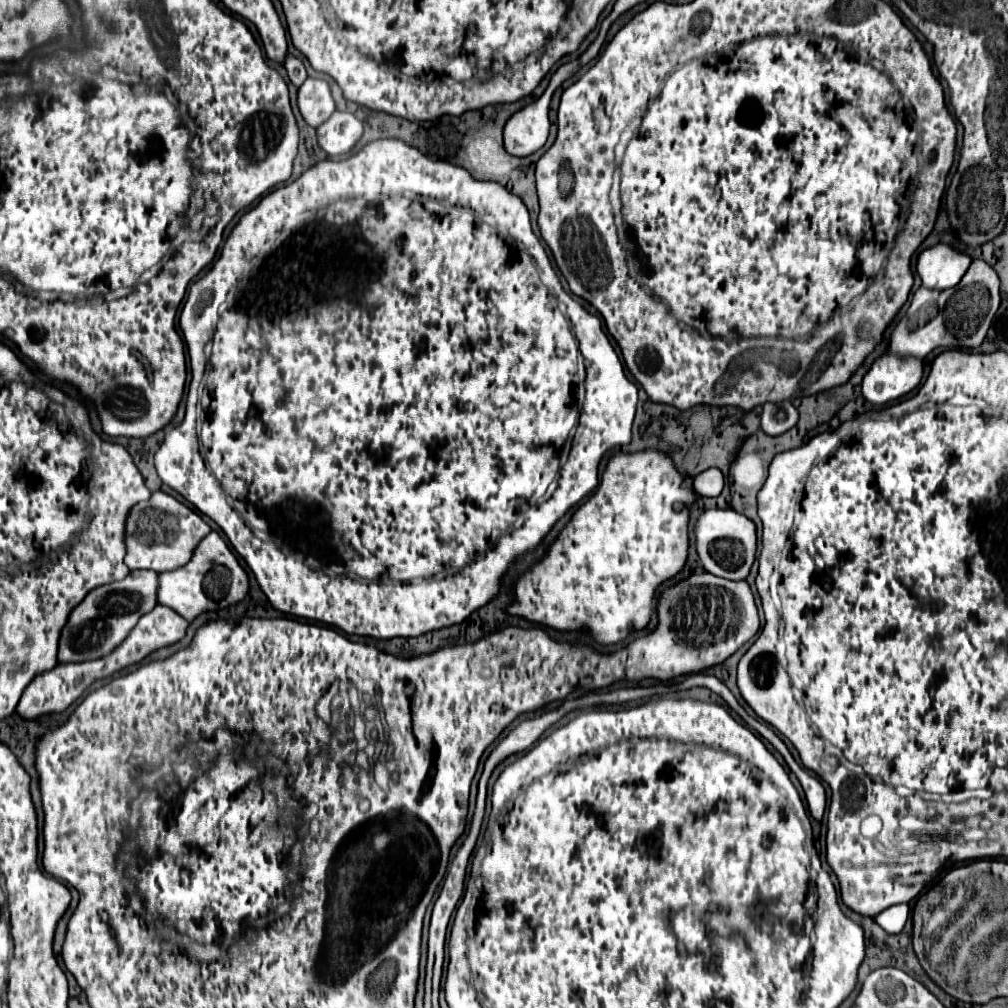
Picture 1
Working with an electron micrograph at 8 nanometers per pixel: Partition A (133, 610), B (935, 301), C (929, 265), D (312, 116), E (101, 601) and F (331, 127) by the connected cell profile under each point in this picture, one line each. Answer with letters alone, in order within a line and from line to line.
A E
B
C
D
F

